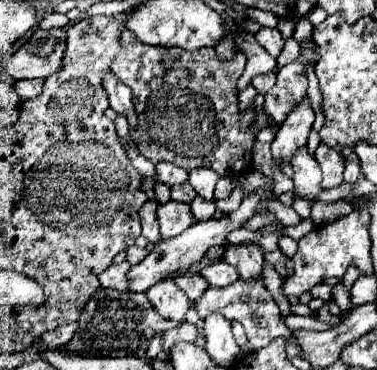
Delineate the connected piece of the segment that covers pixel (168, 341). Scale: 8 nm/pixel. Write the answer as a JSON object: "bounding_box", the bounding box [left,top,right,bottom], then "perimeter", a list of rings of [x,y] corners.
{"bounding_box":[163,321,199,353],"perimeter":[[[181,321],[179,327],[169,329],[169,331],[163,335],[163,349],[169,353],[169,347],[173,347],[173,343],[195,341],[197,335],[199,335],[199,331],[197,331],[195,325],[191,325],[189,321]]]}

